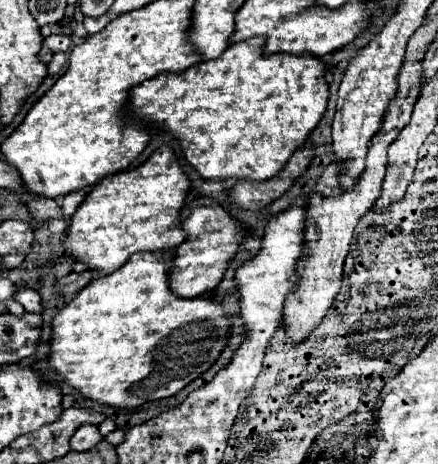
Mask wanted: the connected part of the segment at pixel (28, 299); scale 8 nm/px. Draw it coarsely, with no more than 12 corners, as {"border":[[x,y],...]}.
{"border":[[29,288],[17,290],[17,302],[27,312],[43,312],[41,296]]}

